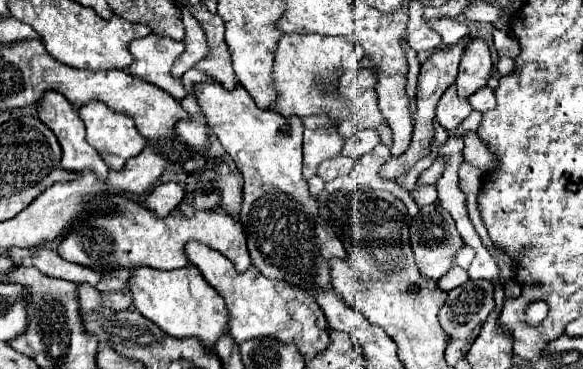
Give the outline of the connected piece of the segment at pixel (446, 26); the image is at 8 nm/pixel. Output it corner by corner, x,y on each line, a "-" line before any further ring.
439,18
439,20
431,20
429,24
443,38
443,44
447,46
457,44
465,34
469,34
469,28
461,18

